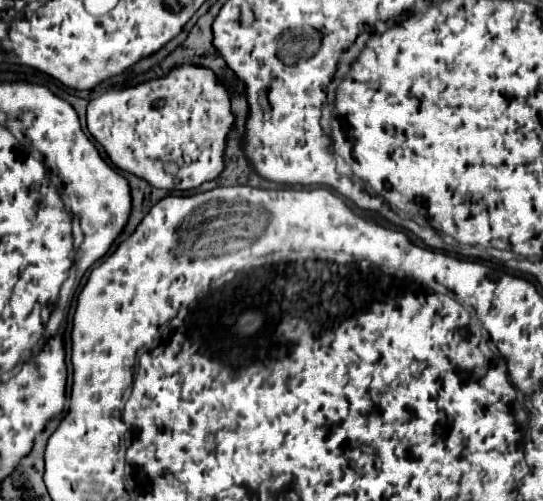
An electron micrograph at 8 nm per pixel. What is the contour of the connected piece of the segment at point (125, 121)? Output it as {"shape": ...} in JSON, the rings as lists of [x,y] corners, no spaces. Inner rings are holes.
{"shape":[[[181,64],[181,68],[173,68],[163,78],[105,92],[87,106],[87,130],[105,148],[111,162],[117,168],[147,180],[151,186],[165,190],[193,190],[203,182],[215,180],[225,168],[225,140],[233,126],[235,114],[231,110],[231,92],[213,76],[213,72],[209,72],[209,68],[197,68],[195,64]]]}

